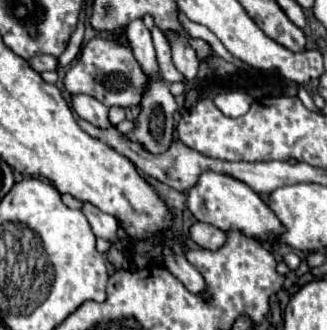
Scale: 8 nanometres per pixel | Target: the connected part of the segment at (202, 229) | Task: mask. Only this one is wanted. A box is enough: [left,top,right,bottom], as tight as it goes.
[191,223,227,249]

